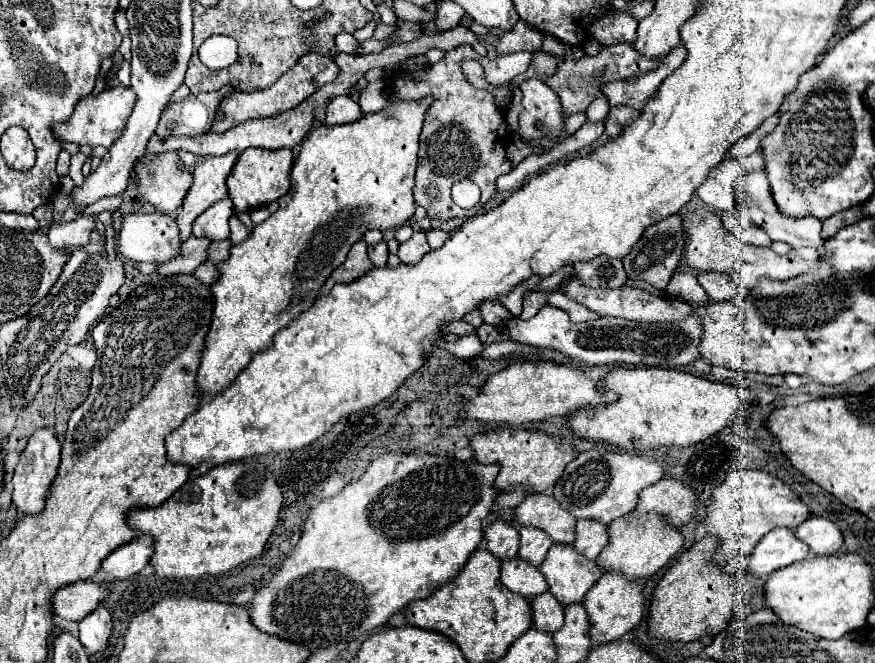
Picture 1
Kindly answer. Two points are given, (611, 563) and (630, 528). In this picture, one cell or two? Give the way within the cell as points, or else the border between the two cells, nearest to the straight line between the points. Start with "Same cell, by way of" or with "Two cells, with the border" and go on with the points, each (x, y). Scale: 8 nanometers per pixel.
Same cell, by way of (623, 546)

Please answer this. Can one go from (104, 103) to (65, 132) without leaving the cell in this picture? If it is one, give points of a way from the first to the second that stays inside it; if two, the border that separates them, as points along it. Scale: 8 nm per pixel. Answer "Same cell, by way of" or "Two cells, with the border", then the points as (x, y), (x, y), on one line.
Same cell, by way of (96, 128), (77, 130)

